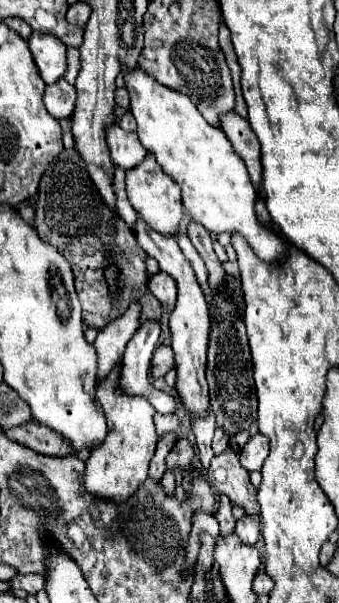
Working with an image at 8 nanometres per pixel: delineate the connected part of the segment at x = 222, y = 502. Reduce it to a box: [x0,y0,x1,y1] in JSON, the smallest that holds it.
[217,495,235,535]

